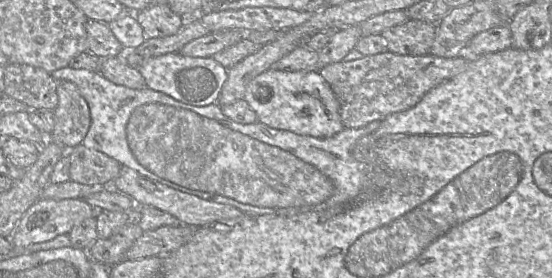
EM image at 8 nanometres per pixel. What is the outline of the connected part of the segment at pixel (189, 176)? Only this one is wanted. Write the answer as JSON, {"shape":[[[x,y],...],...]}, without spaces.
{"shape":[[[70,66],[60,68],[51,73],[57,80],[67,80],[74,83],[81,95],[89,105],[91,113],[91,125],[83,140],[83,144],[91,149],[101,151],[106,155],[117,160],[122,166],[127,166],[137,171],[139,174],[150,179],[161,182],[162,184],[176,190],[193,194],[203,199],[218,203],[229,204],[247,215],[254,215],[254,206],[272,209],[272,214],[281,216],[293,216],[304,212],[328,213],[337,211],[352,204],[360,199],[367,188],[367,178],[362,165],[353,155],[353,147],[359,139],[376,131],[381,121],[373,121],[362,128],[344,127],[339,133],[327,137],[317,138],[306,135],[295,134],[290,131],[271,128],[260,121],[253,124],[240,124],[226,117],[218,103],[208,106],[197,107],[180,102],[172,97],[145,87],[144,89],[131,89],[125,86],[115,84],[105,78],[99,71],[90,71],[86,69],[74,69]]]}

